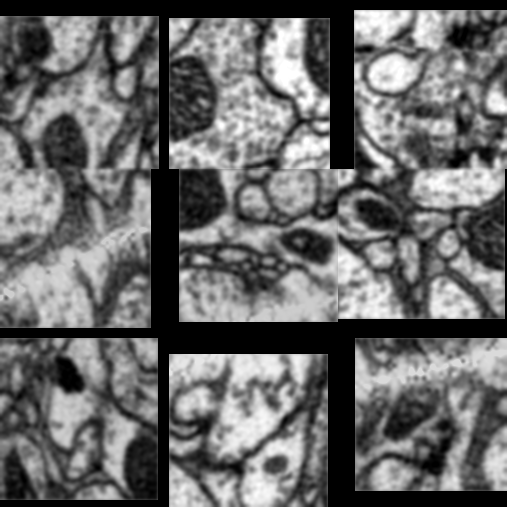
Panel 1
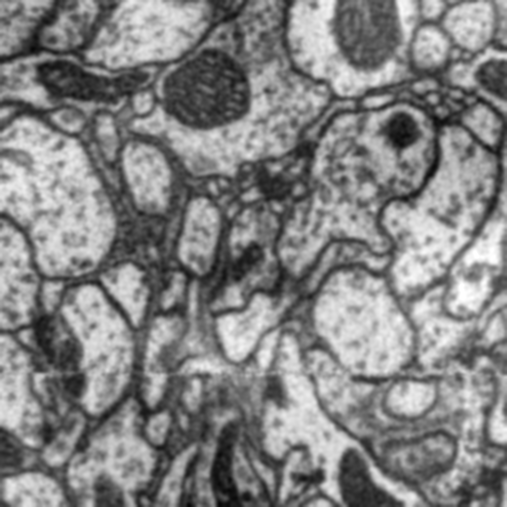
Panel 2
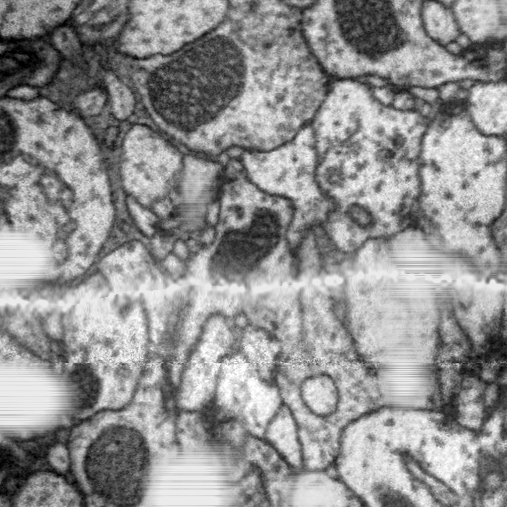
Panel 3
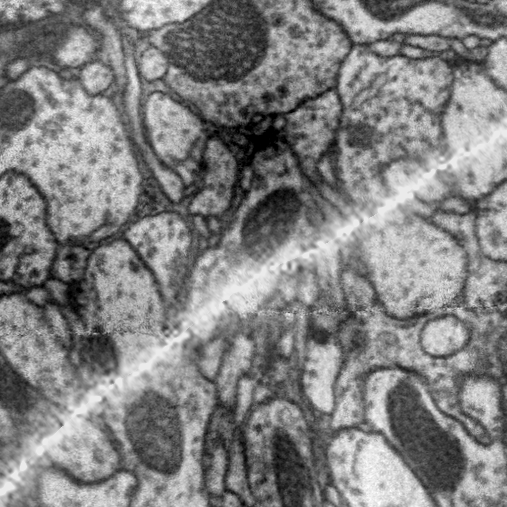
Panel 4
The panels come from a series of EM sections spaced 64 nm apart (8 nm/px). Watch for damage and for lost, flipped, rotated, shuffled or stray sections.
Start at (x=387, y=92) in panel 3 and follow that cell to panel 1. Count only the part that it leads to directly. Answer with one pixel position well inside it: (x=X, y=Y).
(x=324, y=126)

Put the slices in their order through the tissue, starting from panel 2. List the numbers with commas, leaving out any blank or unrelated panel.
2, 1, 4, 3

